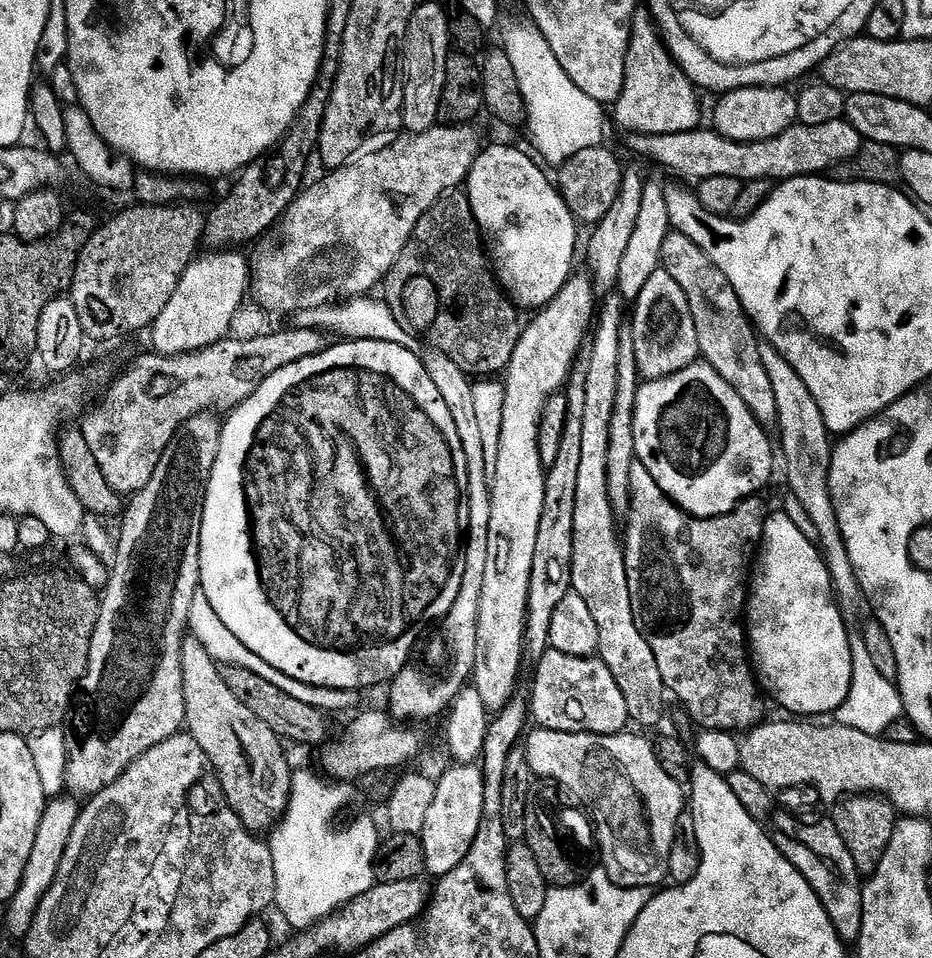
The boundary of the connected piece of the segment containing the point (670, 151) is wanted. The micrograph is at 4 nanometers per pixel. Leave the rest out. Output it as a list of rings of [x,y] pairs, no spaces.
[[[846,119],[827,122],[822,126],[795,123],[782,134],[769,140],[727,140],[714,130],[697,130],[665,136],[633,135],[632,148],[640,156],[657,160],[664,168],[689,176],[701,182],[719,176],[736,176],[743,182],[773,176],[773,181],[787,180],[790,176],[824,174],[828,168],[852,160],[862,143],[862,133]]]

